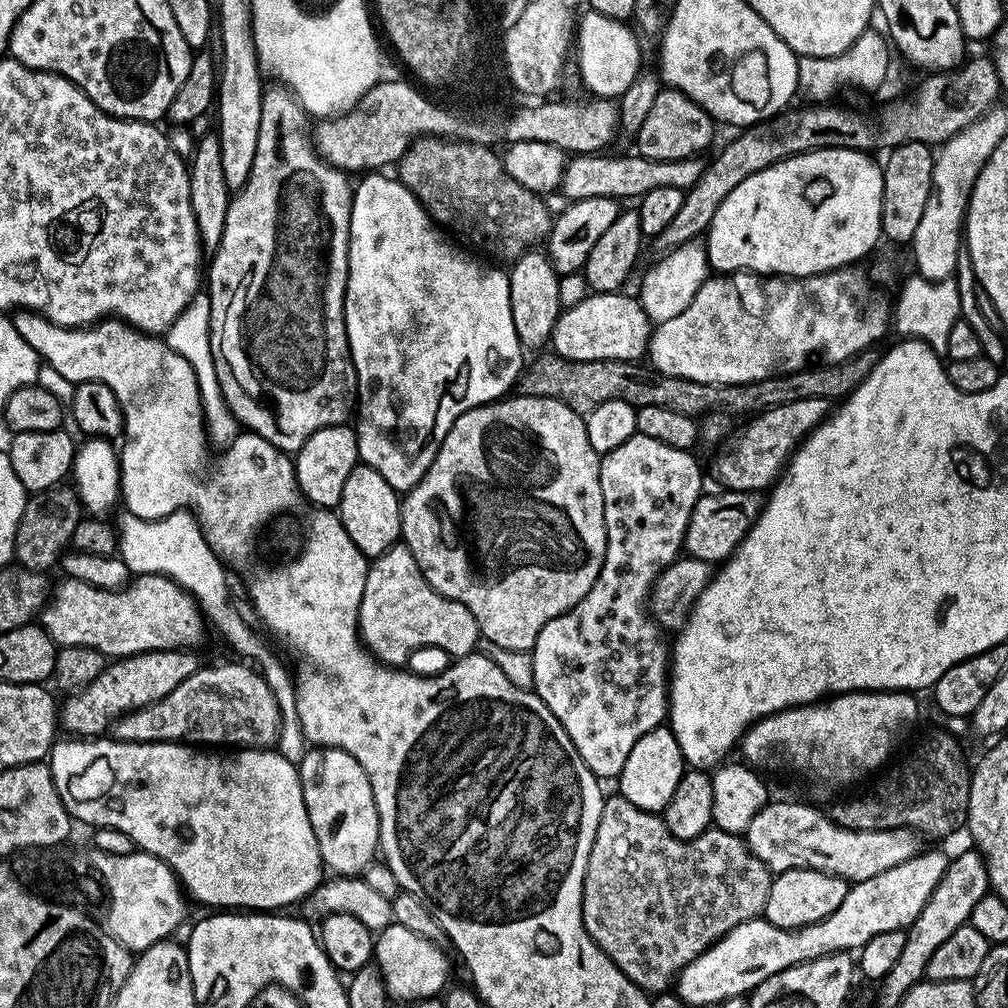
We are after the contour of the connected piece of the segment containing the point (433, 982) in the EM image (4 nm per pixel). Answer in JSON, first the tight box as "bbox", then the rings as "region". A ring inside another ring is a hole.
{"bbox":[374,923,448,1001],"region":[[[390,923],[374,940],[374,963],[380,969],[384,985],[393,1001],[431,1000],[445,991],[448,980],[448,956],[435,940],[422,938],[406,926]]]}

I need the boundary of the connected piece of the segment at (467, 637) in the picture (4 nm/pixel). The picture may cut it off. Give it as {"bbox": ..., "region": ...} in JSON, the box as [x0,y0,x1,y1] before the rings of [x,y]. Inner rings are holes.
{"bbox":[360,542,481,666],"region":[[[397,542],[371,561],[360,603],[360,638],[379,663],[385,666],[404,666],[407,665],[404,663],[407,662],[408,655],[419,648],[441,648],[442,651],[449,652],[449,657],[452,658],[471,656],[477,651],[477,641],[481,634],[474,622],[474,614],[470,614],[462,602],[454,602],[438,594],[438,590],[426,582],[418,562],[414,562],[414,554],[410,554],[403,542]]]}

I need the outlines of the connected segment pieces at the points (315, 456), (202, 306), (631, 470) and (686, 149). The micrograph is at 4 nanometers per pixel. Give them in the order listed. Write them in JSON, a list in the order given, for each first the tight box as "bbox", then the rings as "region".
[{"bbox":[294,423,361,510],"region":[[[347,423],[326,426],[314,434],[300,451],[295,453],[294,463],[296,466],[296,481],[300,487],[303,499],[308,500],[320,510],[339,509],[342,498],[342,486],[346,486],[346,478],[350,478],[350,470],[361,463],[360,438],[356,435],[355,427]]]},{"bbox":[166,294,238,446],"region":[[[197,294],[195,298],[174,318],[174,322],[168,327],[166,339],[170,347],[194,370],[194,378],[198,382],[200,391],[200,406],[204,409],[204,423],[206,425],[206,436],[219,446],[231,444],[233,438],[238,434],[238,421],[228,409],[228,404],[224,400],[222,390],[218,386],[218,378],[214,370],[214,358],[212,357],[212,347],[210,346],[210,298],[207,294]]]},{"bbox":[531,434,702,782],"region":[[[637,434],[601,459],[606,522],[604,565],[594,586],[590,586],[590,594],[566,614],[546,622],[531,650],[532,688],[550,714],[558,718],[582,762],[604,782],[611,776],[619,777],[630,750],[634,750],[634,742],[642,734],[661,727],[668,715],[670,644],[667,639],[664,641],[665,633],[646,605],[656,579],[681,555],[690,514],[702,495],[700,468],[692,455],[691,451]]]},{"bbox":[634,87,717,160],"region":[[[661,87],[658,98],[642,122],[642,130],[634,137],[635,151],[639,155],[651,160],[681,160],[691,156],[700,156],[712,144],[712,135],[715,134],[717,125],[712,115],[698,102],[682,94],[677,88]]]}]

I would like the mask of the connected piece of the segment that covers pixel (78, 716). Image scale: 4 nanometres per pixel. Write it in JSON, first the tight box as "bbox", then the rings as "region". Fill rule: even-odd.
{"bbox":[58,650,202,738],"region":[[[153,650],[139,652],[136,656],[125,656],[109,663],[88,688],[71,693],[63,701],[58,712],[58,720],[65,733],[75,734],[80,738],[96,738],[109,731],[110,725],[127,712],[135,712],[148,704],[158,702],[170,694],[190,674],[202,666],[202,660],[192,650]]]}

